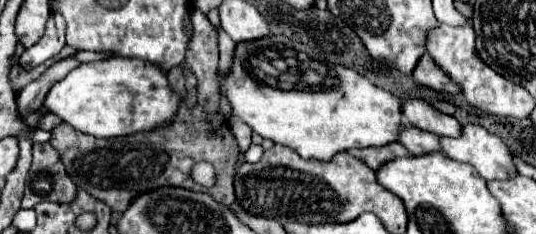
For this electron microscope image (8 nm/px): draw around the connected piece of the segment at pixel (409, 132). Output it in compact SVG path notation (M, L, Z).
M404 125L398 133L398 143L402 143L412 155L424 155L430 151L440 151L438 137L434 133L422 131L412 125Z

